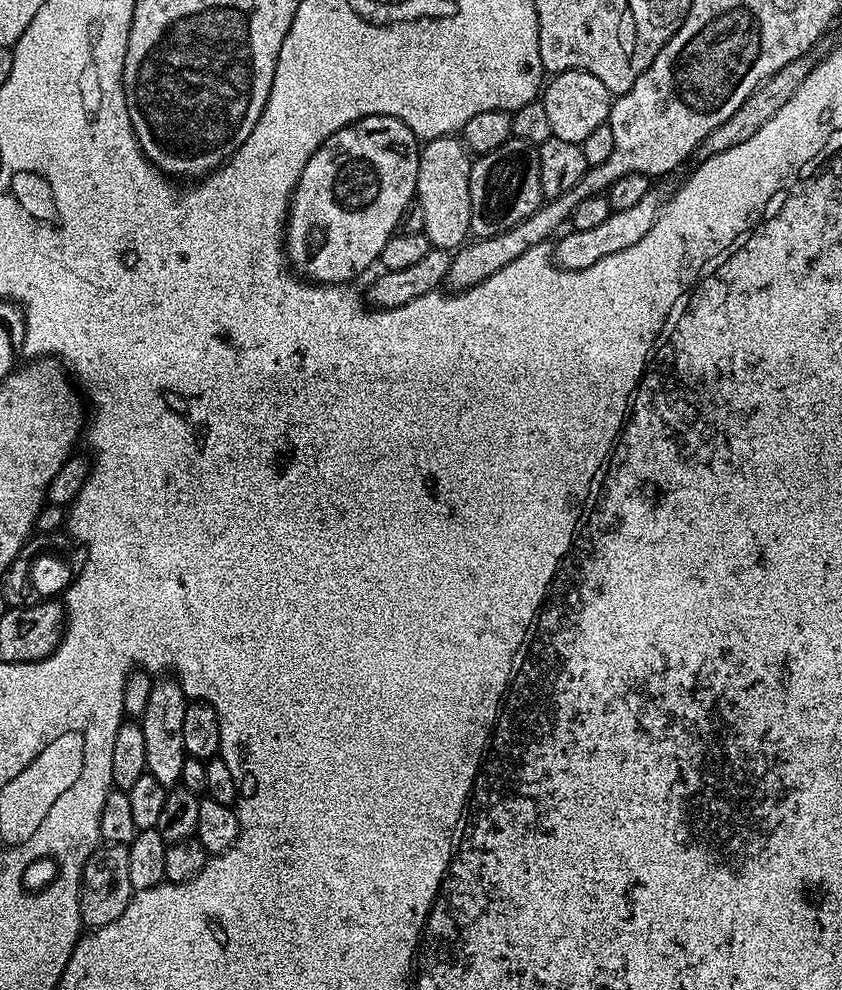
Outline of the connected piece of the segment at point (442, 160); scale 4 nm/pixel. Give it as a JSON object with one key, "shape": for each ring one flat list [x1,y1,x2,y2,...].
{"shape":[[443,136,427,141,421,147,420,161,418,162,418,182,416,183,415,200,422,206,424,221,424,237,434,248,455,250,469,239,472,227,470,226,470,170,473,157,463,139,456,136]]}

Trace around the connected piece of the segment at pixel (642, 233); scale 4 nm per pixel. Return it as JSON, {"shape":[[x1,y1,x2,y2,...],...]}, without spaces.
{"shape":[[652,186,649,187,646,198,641,198,635,206,630,206,627,210,612,212,610,218,606,218,606,222,601,222,599,226,593,226,590,230,572,228,565,231,555,241,556,248,554,244,555,263,568,270,586,270,594,266,594,262,602,262,602,258,610,258,610,254,618,254,626,250,626,246,634,246,634,242,646,238,650,226,654,226,654,222,664,211,669,199,670,192,664,188]]}

